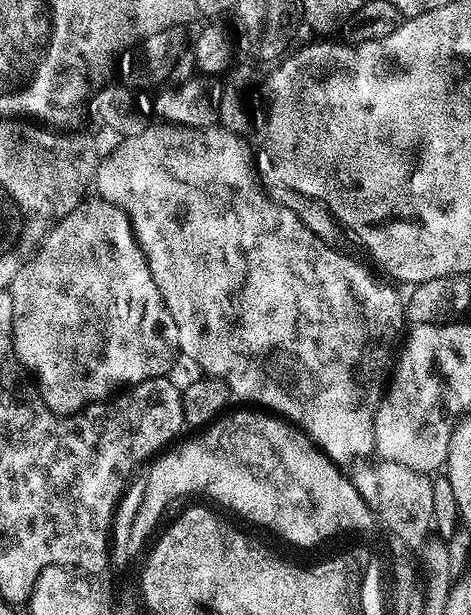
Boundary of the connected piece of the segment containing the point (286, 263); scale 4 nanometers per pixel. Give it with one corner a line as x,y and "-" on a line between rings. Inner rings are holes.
149,123
142,130
142,134
123,137
118,150
112,152
110,158
99,161
99,199
118,206
132,219
132,228
150,266
150,274
166,302
166,310
170,310
170,318
174,318
180,343
179,351
186,358
194,358
194,362
202,366
205,376
213,376
226,382
226,386
237,401
245,400
248,403
245,405
259,406
287,420
289,424
296,425
337,466
355,465
357,461
371,457
376,446
374,442
376,411
388,387
394,357
401,347
402,337
406,332
405,301
391,288
393,287
391,283
379,284
354,257
331,248
334,246
329,241
315,236
302,224
296,214
285,206
275,205
268,200
261,186
259,188
256,185
254,158
250,148
248,152
247,146
244,145
244,139
243,135
219,126
183,128
180,124

